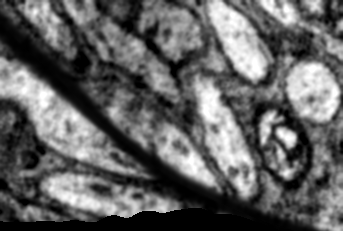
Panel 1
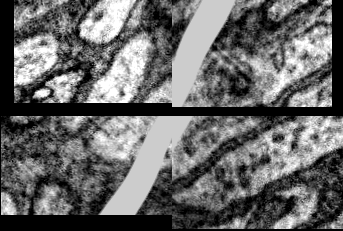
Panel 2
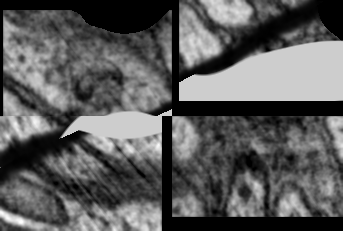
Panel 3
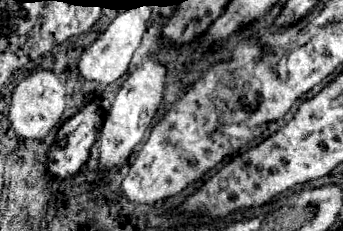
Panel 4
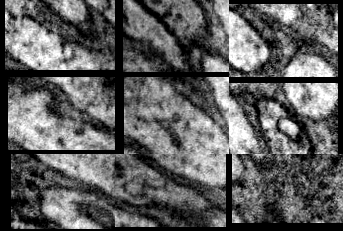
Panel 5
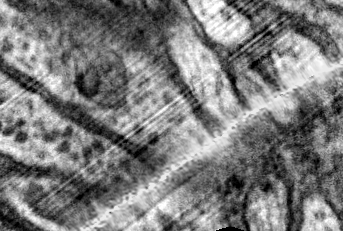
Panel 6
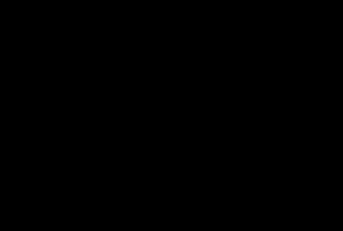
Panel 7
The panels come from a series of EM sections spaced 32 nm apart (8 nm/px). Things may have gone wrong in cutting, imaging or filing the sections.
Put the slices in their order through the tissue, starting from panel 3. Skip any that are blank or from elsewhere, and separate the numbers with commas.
3, 6, 4, 2, 5, 1

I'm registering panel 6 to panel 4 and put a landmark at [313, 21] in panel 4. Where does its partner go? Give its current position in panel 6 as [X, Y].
[16, 13]

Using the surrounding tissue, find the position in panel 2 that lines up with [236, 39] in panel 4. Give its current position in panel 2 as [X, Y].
[232, 22]

